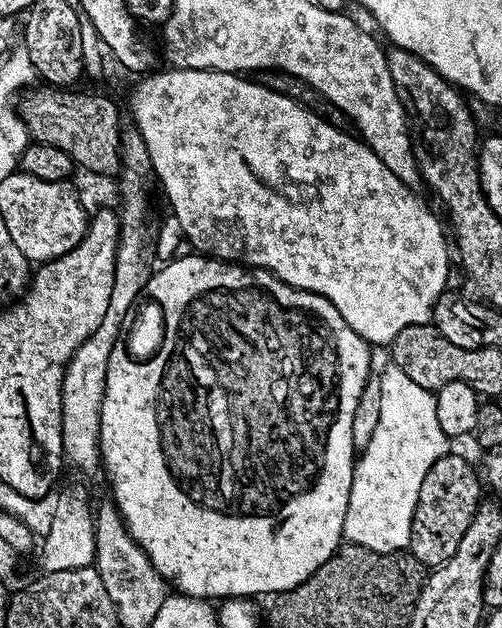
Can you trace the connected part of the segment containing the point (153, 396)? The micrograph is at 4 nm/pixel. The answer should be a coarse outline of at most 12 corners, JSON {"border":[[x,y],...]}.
{"border":[[182,254],[98,435],[127,532],[207,602],[343,543],[372,348]]}

